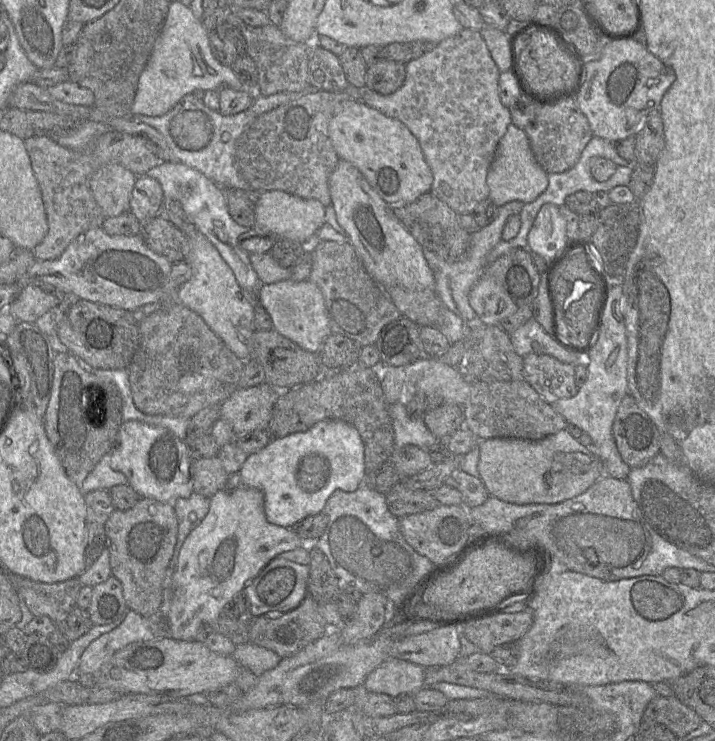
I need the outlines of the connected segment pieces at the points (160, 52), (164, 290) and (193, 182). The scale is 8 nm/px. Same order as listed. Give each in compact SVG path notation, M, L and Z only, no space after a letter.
M172 1L163 29L153 47L151 56L140 74L131 115L161 116L182 97L195 90L220 91L229 88L258 96L257 87L244 85L230 66L222 65L213 56L208 33L201 20L189 6Z
M96 227L79 235L63 252L53 260L36 260L23 278L14 283L25 286L31 283L45 283L54 286L66 297L75 297L115 308L134 311L145 304L158 301L177 301L171 280L171 263L152 251L141 235L109 235L102 227Z
M160 162L145 174L156 179L163 190L164 199L178 201L186 218L200 231L219 251L223 260L233 271L239 286L244 290L245 298L252 305L252 298L262 284L253 269L249 255L238 245L238 237L249 231L249 227L237 224L229 214L227 199L222 187L215 184L204 174L181 162Z

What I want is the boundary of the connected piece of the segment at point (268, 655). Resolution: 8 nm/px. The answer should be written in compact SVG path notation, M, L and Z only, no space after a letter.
M253 643L237 645L231 656L257 677L275 668L282 660L276 653Z

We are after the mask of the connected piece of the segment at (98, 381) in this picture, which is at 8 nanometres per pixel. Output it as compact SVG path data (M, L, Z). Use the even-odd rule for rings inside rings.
M70 352L56 353L44 427L67 476L78 487L100 459L111 452L122 423L122 400L115 383L85 371Z

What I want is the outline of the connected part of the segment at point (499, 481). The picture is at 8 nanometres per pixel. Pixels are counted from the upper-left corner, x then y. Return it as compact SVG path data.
M560 430L540 440L496 437L481 440L478 472L490 497L514 504L556 504L585 492L604 476L598 455Z

